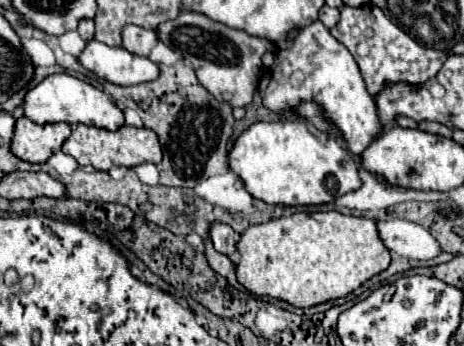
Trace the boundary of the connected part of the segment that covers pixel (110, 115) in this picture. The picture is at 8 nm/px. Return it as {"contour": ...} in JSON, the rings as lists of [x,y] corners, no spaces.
{"contour":[[[51,74],[41,84],[37,84],[33,90],[27,92],[23,104],[25,116],[31,118],[37,124],[55,124],[55,122],[67,122],[67,124],[87,124],[97,126],[105,130],[119,130],[125,124],[123,110],[99,88],[69,76],[69,74]]]}

